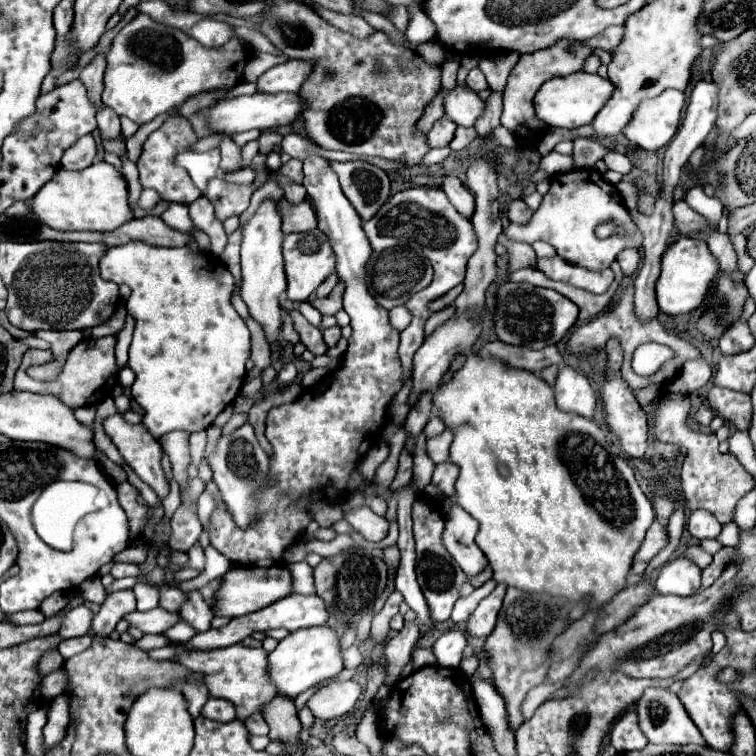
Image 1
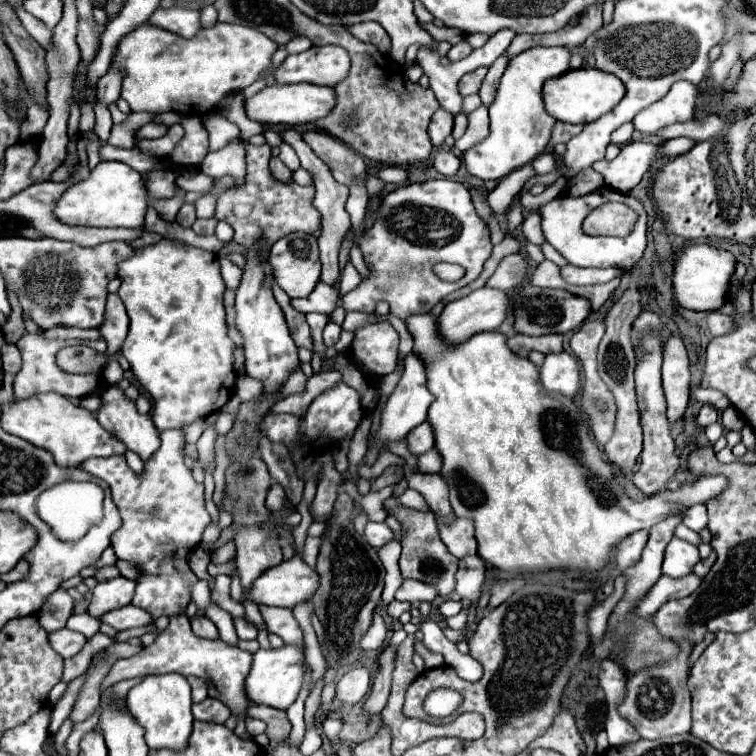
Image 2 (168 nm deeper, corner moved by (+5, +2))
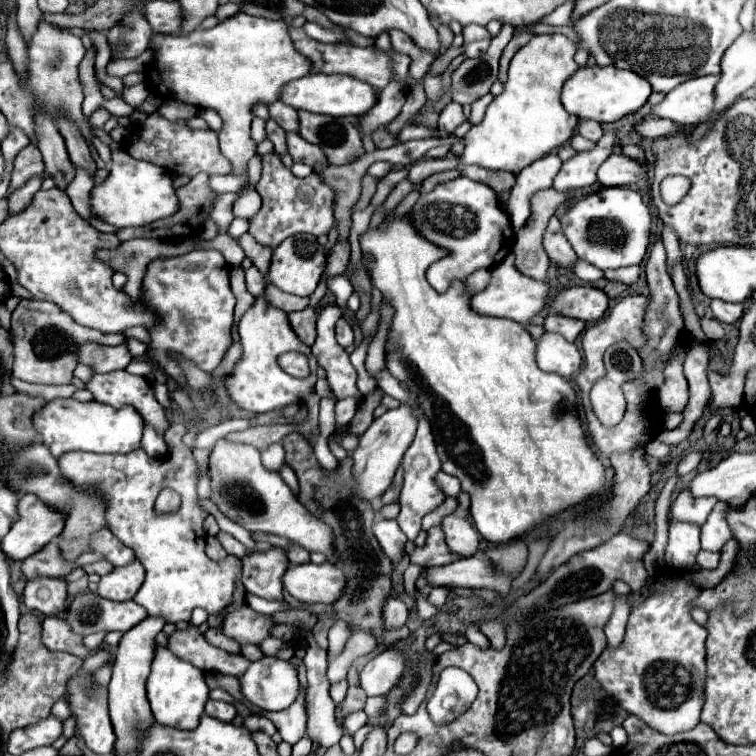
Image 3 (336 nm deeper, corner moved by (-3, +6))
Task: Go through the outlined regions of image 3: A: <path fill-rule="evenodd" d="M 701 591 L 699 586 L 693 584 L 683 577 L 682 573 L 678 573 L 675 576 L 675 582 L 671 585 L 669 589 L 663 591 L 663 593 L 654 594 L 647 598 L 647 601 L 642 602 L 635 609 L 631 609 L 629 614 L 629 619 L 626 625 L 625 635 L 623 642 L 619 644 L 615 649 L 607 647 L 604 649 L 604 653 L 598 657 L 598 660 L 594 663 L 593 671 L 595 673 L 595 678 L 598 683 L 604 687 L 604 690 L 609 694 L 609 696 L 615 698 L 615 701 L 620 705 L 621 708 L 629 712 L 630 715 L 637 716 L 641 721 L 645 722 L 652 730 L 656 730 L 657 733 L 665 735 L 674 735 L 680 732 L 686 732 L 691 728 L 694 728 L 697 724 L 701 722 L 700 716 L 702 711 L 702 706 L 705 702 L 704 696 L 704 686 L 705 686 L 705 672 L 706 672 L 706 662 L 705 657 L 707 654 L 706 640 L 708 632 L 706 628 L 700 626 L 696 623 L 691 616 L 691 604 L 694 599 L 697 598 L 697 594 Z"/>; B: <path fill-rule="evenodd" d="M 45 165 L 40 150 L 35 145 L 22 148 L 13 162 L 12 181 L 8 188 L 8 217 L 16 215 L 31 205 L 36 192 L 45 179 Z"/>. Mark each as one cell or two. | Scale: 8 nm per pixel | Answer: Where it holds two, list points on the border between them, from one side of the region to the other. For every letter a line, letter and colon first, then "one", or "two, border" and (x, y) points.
A: one
B: two, border (43, 174), (33, 174), (21, 186), (8, 194)

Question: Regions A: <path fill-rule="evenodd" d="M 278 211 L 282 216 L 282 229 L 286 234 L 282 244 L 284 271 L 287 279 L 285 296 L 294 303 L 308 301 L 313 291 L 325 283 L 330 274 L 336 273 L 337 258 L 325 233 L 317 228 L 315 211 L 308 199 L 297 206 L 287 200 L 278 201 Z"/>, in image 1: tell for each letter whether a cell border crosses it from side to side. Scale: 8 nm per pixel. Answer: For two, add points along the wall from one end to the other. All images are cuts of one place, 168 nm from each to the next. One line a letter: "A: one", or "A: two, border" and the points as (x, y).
A: two, border (316, 227), (306, 231), (286, 234)

